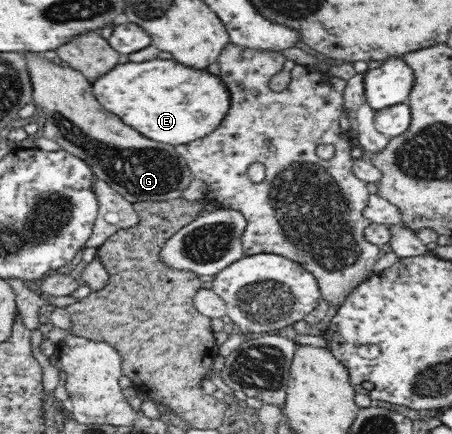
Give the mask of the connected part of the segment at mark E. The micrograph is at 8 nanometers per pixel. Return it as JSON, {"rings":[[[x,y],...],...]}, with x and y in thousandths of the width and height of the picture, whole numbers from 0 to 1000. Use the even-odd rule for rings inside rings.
{"rings":[[[378,138],[263,147],[199,189],[232,256],[343,327],[387,336],[434,325],[476,300],[502,267],[509,226],[487,177],[409,157]]]}

